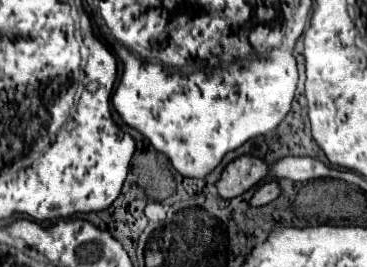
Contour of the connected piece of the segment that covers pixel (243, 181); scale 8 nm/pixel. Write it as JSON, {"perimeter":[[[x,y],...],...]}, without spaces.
{"perimeter":[[[239,156],[221,174],[217,190],[221,198],[235,198],[247,192],[269,174],[269,164],[255,156]]]}

